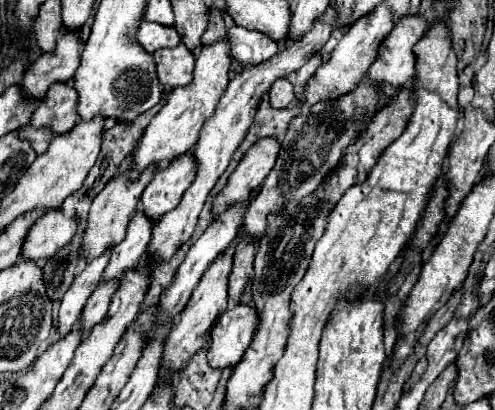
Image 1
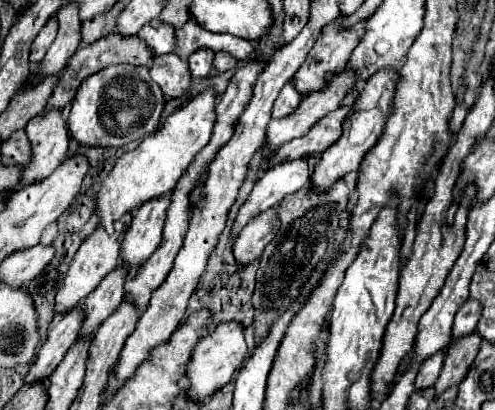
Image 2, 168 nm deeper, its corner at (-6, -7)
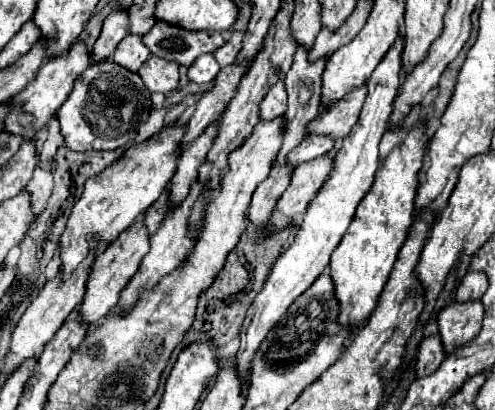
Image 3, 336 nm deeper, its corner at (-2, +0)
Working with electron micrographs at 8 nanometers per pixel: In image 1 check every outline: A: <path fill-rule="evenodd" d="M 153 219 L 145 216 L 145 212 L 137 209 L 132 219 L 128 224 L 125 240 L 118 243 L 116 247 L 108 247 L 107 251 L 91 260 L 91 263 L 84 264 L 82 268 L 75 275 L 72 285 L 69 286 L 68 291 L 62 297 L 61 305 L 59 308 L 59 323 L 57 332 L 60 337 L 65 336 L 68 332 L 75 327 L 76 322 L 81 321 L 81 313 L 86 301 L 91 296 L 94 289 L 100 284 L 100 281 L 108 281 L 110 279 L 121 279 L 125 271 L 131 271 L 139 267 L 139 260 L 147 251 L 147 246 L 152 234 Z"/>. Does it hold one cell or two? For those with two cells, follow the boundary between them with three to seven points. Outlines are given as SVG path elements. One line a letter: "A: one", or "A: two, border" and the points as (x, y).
A: two, border (112, 247), (107, 266), (103, 270), (102, 279)

